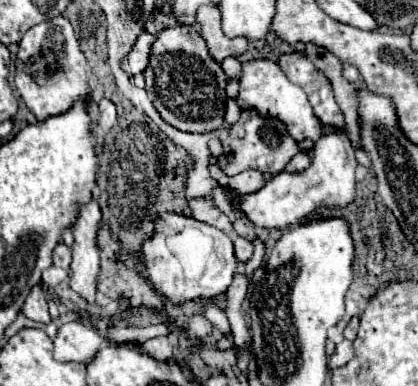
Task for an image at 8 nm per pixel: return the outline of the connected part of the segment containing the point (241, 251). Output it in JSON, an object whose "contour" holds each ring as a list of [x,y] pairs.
{"contour":[[[238,236],[238,238],[234,240],[234,250],[236,250],[236,258],[238,258],[240,262],[248,262],[250,256],[252,256],[252,242]]]}

